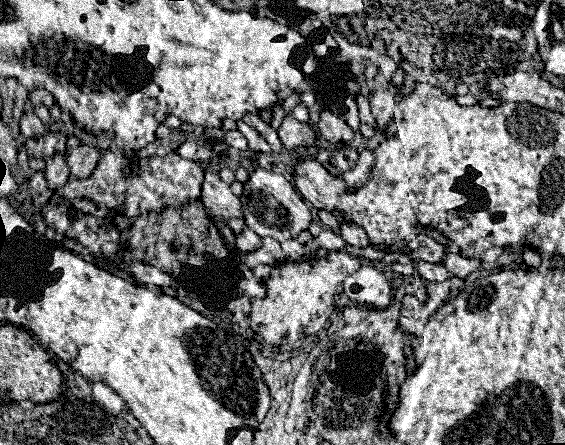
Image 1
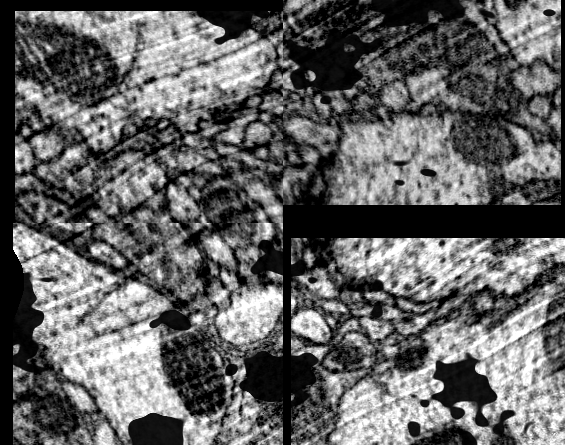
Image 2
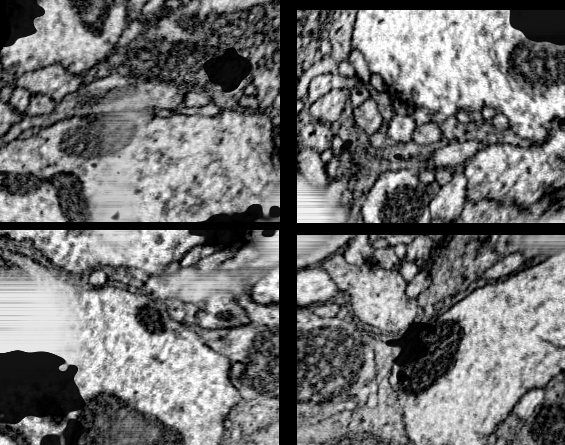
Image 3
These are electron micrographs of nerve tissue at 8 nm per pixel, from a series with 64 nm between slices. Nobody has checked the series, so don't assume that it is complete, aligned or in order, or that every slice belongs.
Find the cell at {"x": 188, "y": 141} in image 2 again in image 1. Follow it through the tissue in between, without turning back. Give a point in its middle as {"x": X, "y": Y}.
{"x": 234, "y": 139}

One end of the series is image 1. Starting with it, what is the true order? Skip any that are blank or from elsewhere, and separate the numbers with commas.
1, 3, 2

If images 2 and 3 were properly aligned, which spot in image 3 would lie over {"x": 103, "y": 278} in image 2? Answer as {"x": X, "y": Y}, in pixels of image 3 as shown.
{"x": 515, "y": 286}

